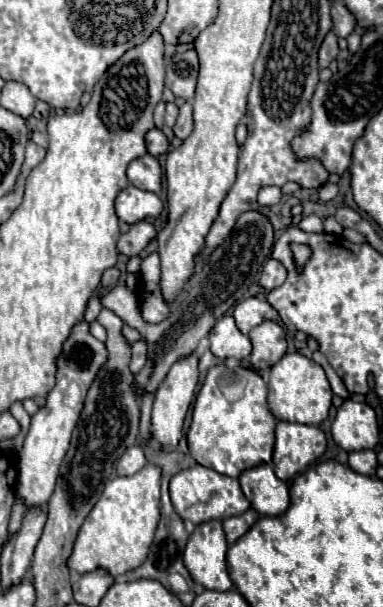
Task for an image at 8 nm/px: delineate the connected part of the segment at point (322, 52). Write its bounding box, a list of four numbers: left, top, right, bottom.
[319,31,339,67]

